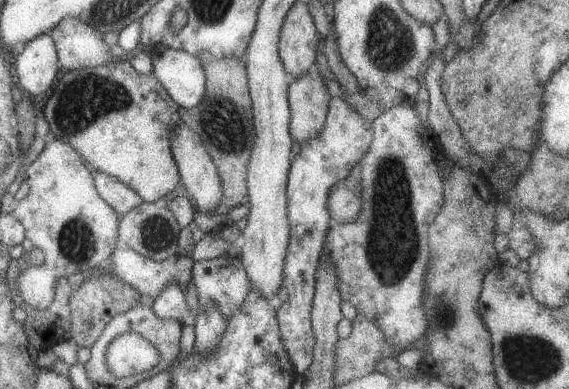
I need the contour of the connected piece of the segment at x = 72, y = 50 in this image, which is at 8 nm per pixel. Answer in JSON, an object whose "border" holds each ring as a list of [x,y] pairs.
{"border":[[[65,17],[48,34],[56,50],[58,66],[63,67],[63,69],[93,68],[104,65],[107,62],[116,61],[107,53],[109,46],[103,42],[102,35],[88,24],[82,23],[79,19]]]}

